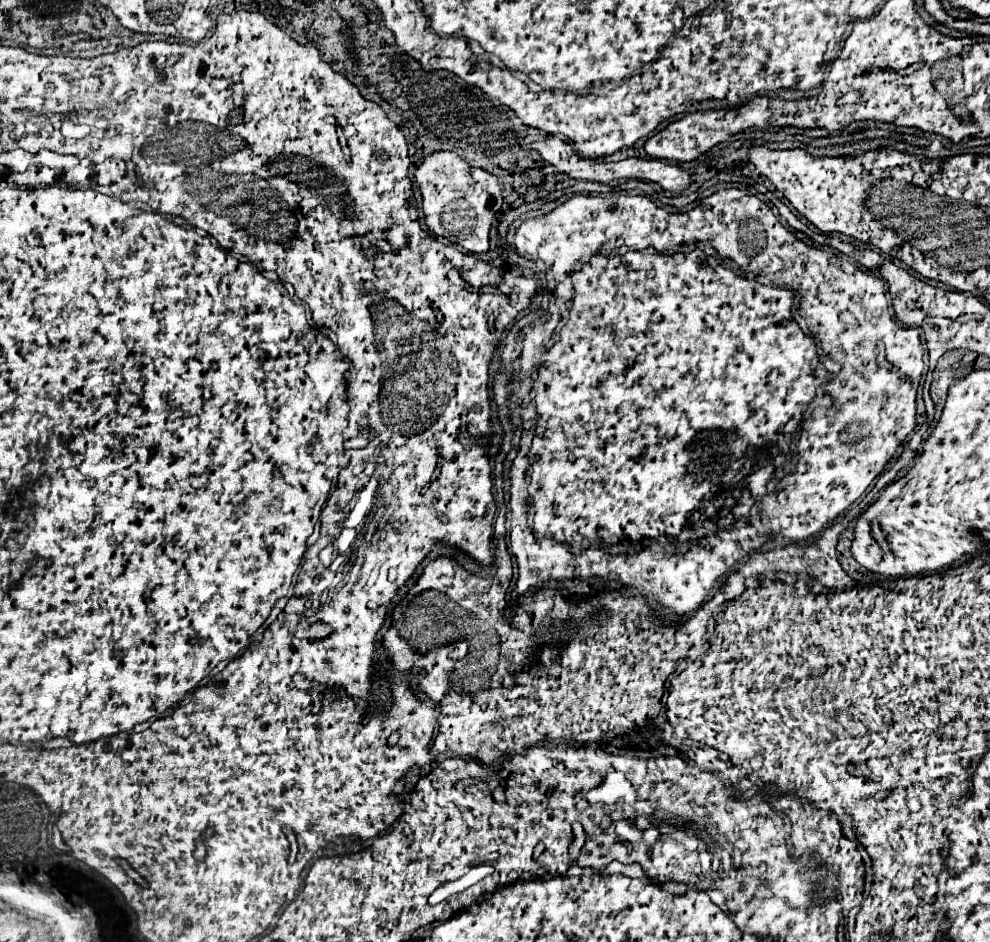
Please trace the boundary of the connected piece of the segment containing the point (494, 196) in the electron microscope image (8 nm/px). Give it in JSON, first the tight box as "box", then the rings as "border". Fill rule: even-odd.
{"box":[416,152,502,252],"border":[[[436,152],[424,158],[424,162],[418,166],[416,182],[422,190],[424,222],[430,232],[442,238],[458,238],[452,242],[460,242],[460,246],[468,252],[488,252],[490,226],[502,208],[500,184],[494,174],[468,166],[454,152]]]}

